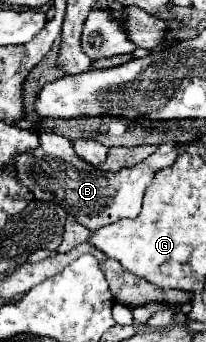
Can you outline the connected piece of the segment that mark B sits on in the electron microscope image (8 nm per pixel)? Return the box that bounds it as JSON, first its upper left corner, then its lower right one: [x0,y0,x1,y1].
[17,133,185,231]

